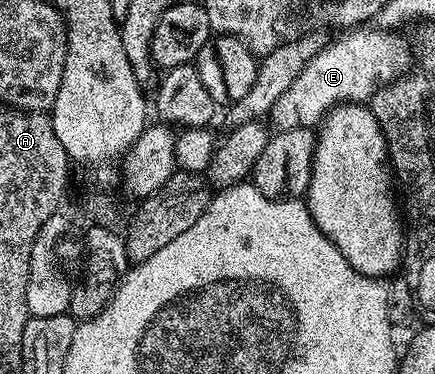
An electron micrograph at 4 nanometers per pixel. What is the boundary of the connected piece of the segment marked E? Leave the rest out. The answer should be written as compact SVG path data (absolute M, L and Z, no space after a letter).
M365 24L349 29L337 42L329 41L298 72L294 84L278 96L270 111L271 125L276 130L303 126L314 128L324 121L329 110L341 104L364 104L381 86L403 78L414 65L410 44L400 34L388 30L371 30Z

